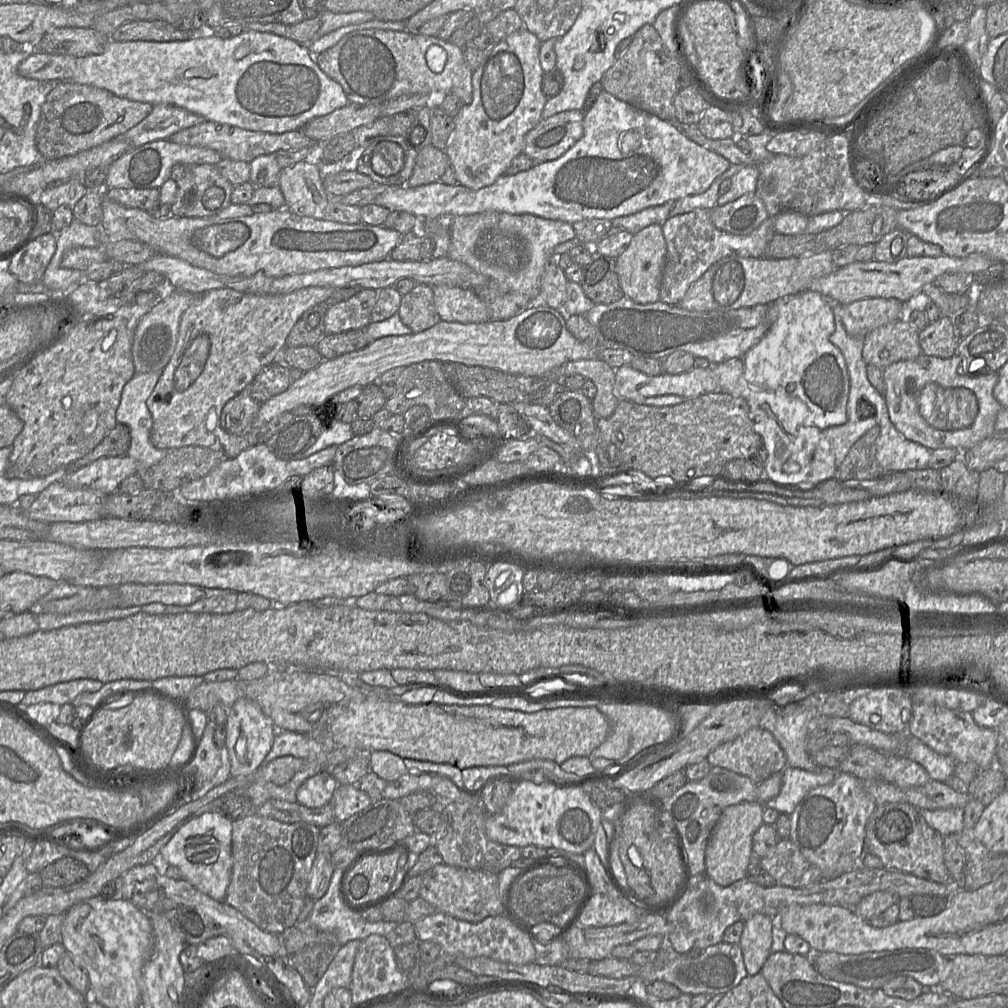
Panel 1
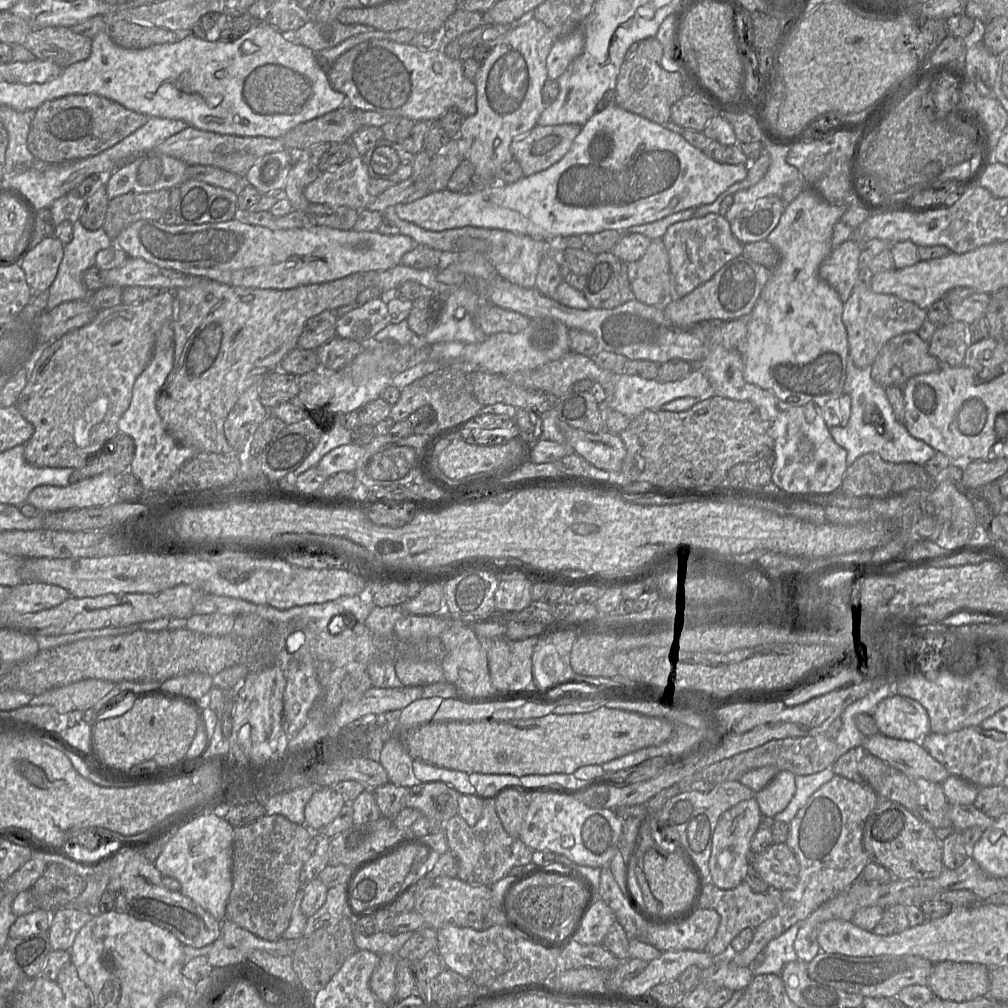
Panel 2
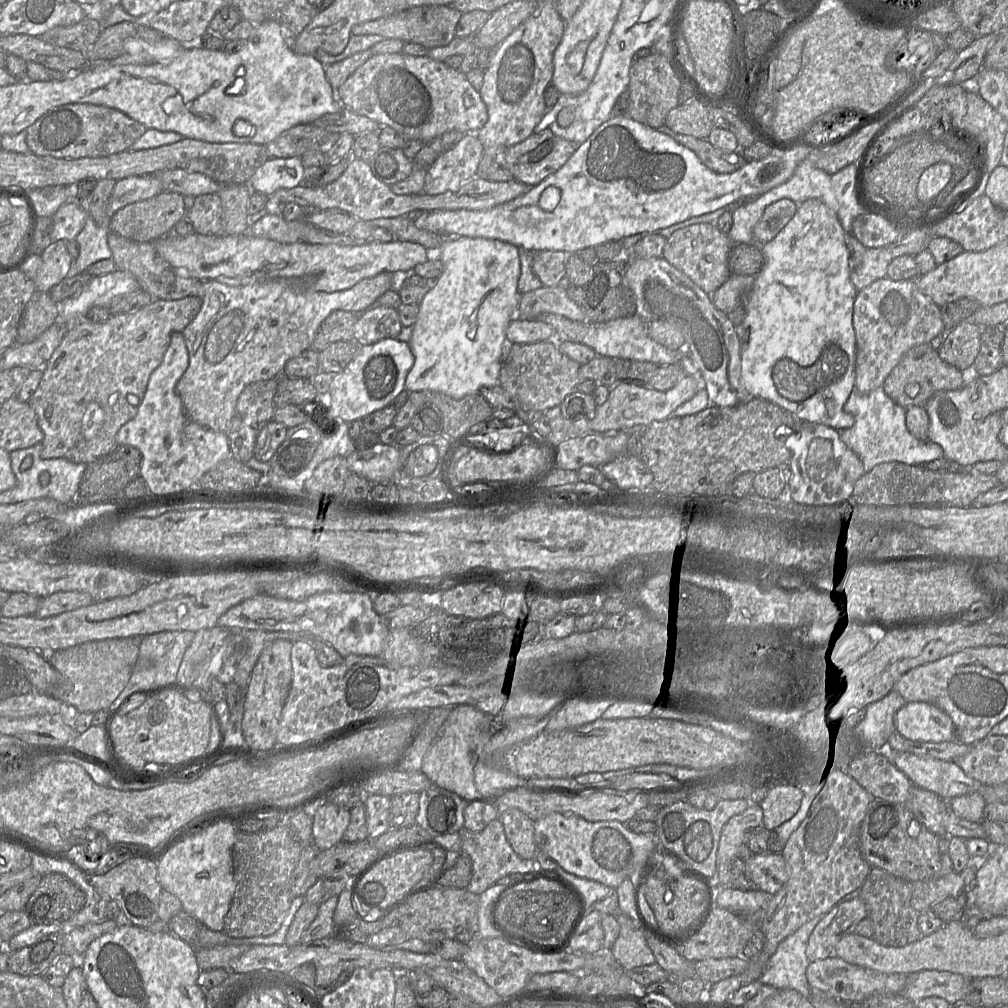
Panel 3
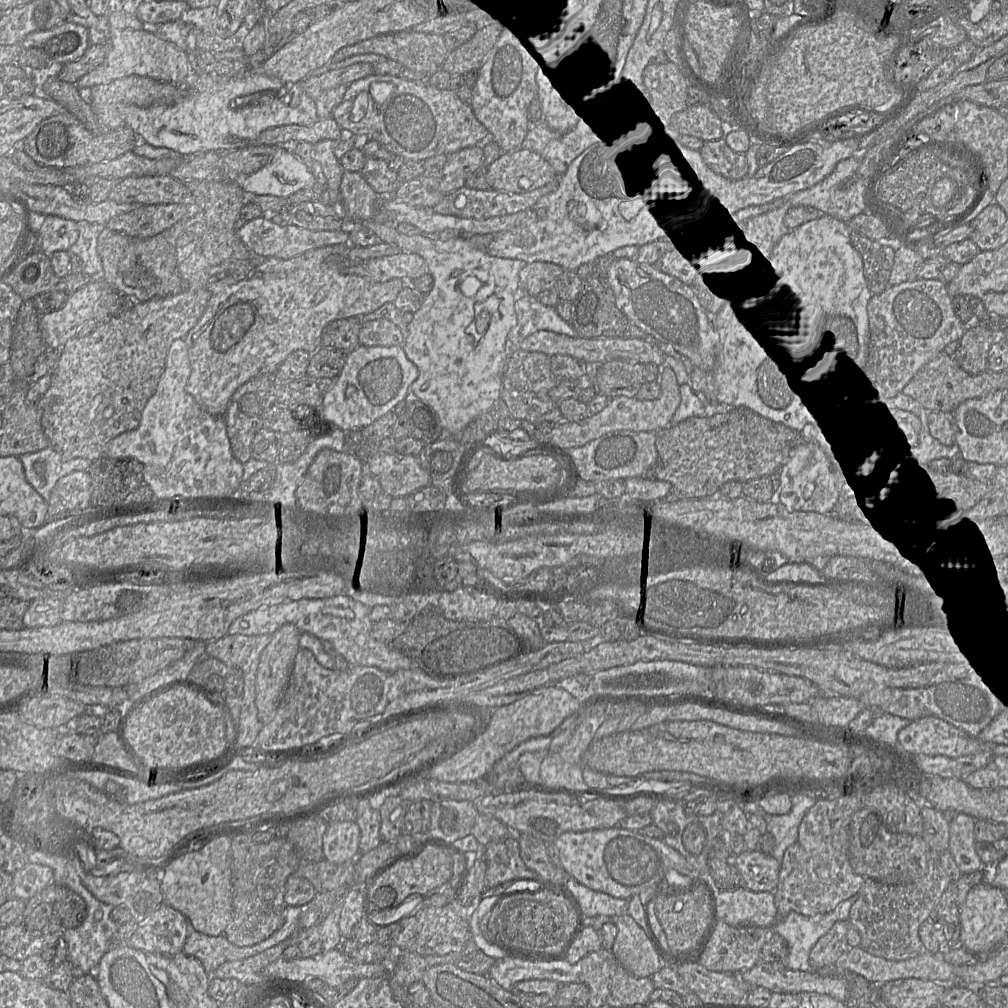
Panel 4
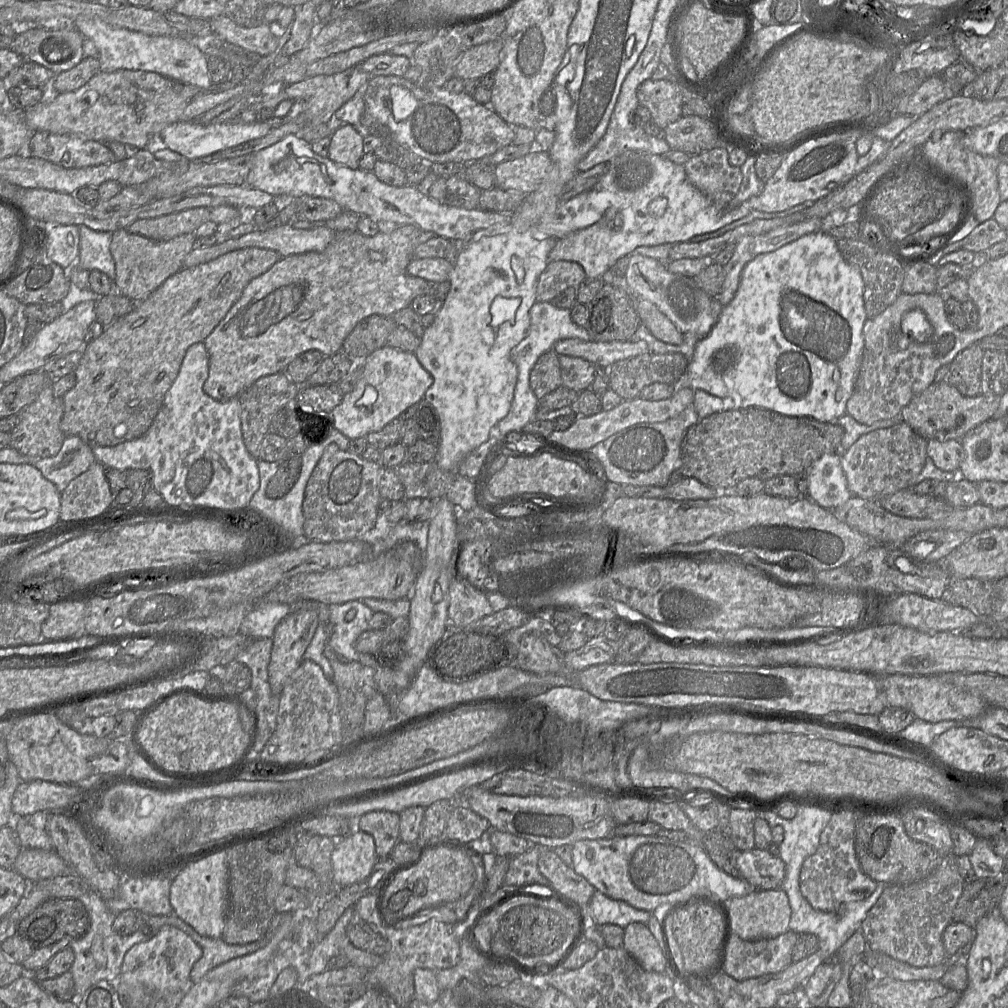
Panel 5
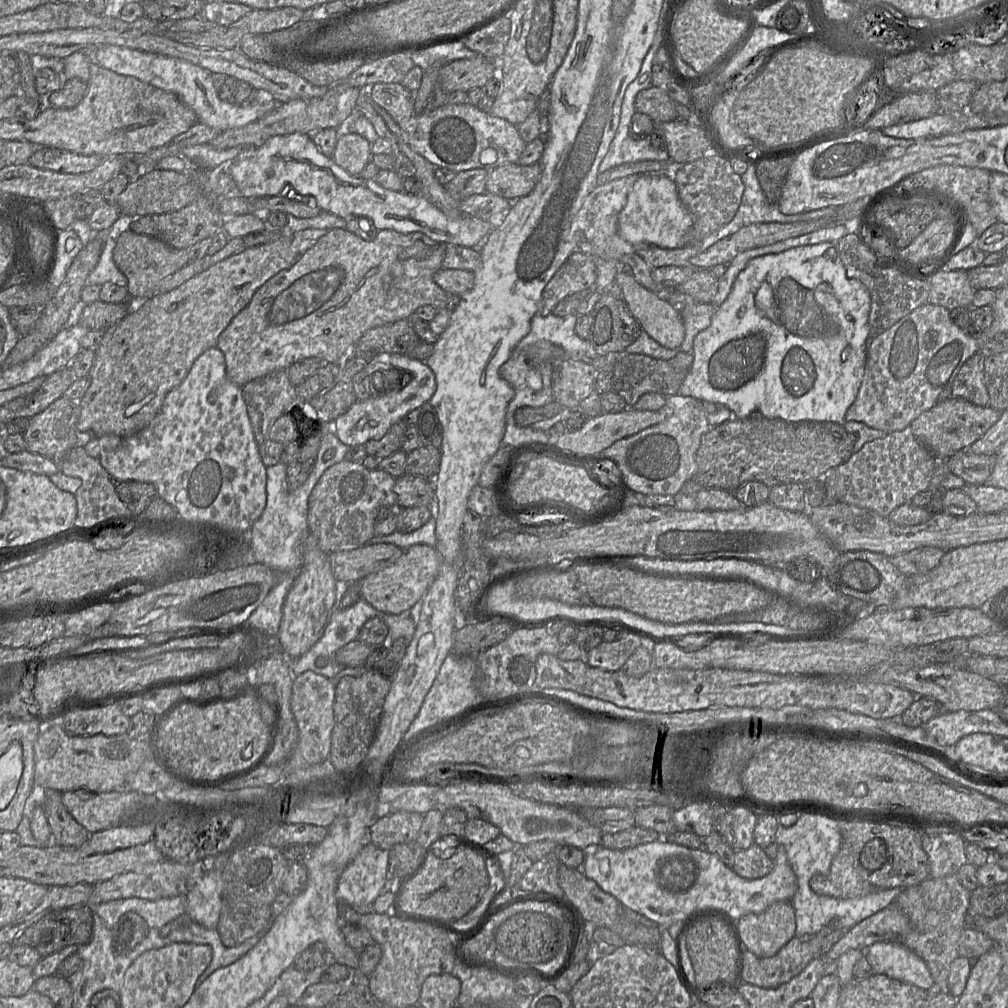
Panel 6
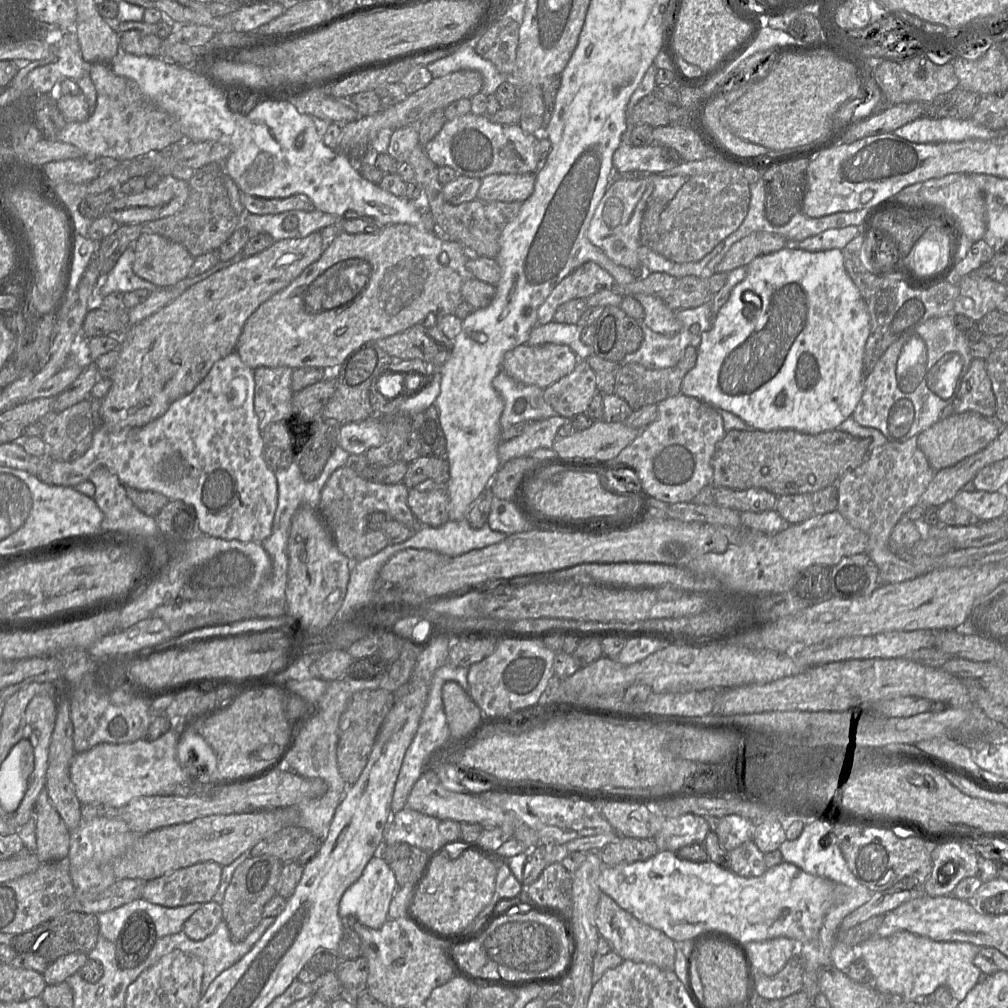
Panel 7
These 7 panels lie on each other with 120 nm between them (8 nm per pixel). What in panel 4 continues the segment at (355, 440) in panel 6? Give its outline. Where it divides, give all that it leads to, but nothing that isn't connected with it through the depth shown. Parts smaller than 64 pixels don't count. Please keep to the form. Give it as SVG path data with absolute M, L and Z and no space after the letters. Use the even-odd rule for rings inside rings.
M360 346L346 357L345 365L335 386L324 393L320 418L330 427L343 431L362 430L405 400L410 386L418 378L417 366L408 359L402 346Z

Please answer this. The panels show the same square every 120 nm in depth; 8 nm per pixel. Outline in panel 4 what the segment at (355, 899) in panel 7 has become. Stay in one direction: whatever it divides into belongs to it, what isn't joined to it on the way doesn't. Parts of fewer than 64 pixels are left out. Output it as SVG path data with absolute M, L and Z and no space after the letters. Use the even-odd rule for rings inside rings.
M335 821L327 823L323 835L325 859L334 863L355 861L360 855L360 828L355 821Z

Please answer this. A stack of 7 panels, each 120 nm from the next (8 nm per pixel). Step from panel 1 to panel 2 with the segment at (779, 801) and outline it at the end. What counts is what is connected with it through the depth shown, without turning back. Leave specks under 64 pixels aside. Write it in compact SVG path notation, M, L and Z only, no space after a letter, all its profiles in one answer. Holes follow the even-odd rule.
M831 768L806 776L795 775L795 794L788 806L774 817L775 821L790 823L809 797L834 776Z

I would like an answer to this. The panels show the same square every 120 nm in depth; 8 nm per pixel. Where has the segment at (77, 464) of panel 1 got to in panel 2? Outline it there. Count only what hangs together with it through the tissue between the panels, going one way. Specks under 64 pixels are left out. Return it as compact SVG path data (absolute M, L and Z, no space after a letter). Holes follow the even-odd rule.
M119 432L85 466L74 469L70 476L70 484L103 473L122 475L129 471L134 453L135 443L133 439Z

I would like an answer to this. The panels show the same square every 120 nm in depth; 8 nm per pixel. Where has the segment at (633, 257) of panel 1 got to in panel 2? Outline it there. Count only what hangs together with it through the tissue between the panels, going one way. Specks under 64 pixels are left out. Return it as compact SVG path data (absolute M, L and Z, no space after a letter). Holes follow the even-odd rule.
M652 240L645 254L638 261L627 263L627 268L635 299L663 308L670 284L669 258L663 240Z

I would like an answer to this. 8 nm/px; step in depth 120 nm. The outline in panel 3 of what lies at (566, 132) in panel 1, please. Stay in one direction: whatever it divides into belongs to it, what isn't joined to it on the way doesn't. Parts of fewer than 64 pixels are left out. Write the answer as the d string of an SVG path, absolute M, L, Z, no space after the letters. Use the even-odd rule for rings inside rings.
M545 130L508 147L504 160L514 180L532 187L559 170L577 147L576 143Z

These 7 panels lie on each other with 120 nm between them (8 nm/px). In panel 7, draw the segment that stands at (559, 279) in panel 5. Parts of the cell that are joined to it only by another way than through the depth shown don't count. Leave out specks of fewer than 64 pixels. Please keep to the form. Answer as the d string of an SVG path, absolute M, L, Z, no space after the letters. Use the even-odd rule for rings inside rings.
M589 261L566 276L538 309L538 324L554 320L557 308L576 298L587 298L601 290L613 289L613 276L597 263Z

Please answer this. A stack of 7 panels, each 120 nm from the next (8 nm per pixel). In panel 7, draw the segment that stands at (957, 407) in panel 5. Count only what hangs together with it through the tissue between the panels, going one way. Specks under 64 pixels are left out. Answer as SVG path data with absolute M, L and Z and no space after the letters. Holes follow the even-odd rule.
M975 412L954 413L919 433L916 441L936 472L984 449L998 436L1002 426L995 418L986 418Z

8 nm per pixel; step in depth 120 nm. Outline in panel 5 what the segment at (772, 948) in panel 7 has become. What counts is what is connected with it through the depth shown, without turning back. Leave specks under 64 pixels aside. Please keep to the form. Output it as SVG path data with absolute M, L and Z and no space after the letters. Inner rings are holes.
M782 889L754 890L746 896L726 901L732 933L748 941L774 938L789 930L791 909L786 893Z

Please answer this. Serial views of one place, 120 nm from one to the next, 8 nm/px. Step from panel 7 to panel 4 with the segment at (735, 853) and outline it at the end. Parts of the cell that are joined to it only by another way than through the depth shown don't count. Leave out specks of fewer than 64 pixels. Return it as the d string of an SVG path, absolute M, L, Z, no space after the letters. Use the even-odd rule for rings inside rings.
M743 852L736 856L736 867L743 878L743 886L755 891L777 891L781 862L773 853Z

